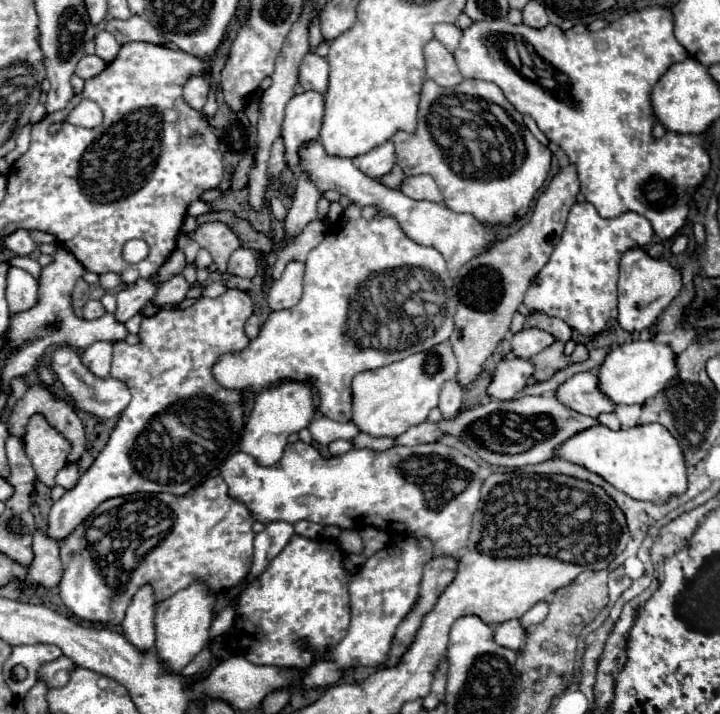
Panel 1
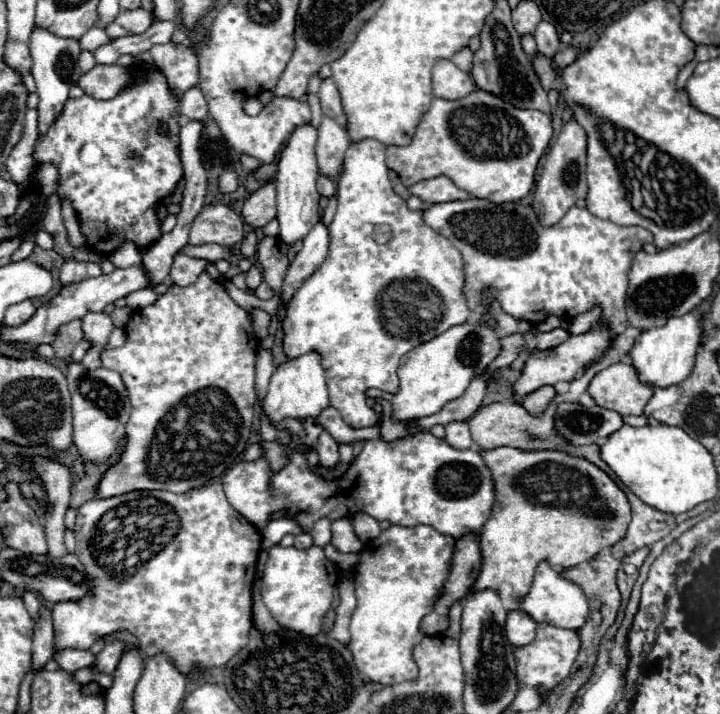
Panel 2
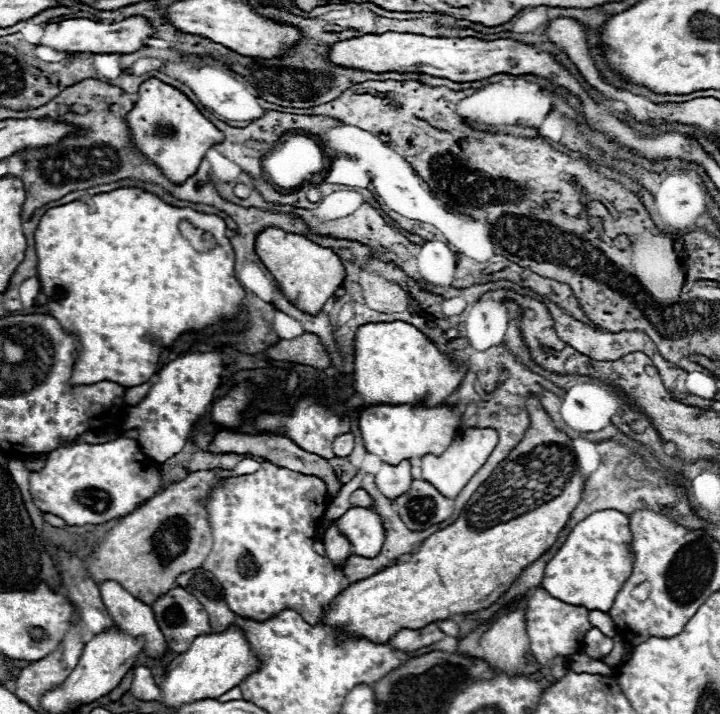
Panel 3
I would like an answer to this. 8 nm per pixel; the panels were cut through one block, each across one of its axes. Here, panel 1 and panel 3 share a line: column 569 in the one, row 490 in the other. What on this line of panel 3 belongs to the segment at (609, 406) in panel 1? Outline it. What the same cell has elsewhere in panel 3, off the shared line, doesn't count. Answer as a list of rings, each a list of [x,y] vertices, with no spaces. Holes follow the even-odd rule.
[[[408,460],[400,462],[396,466],[382,464],[380,472],[376,474],[376,486],[378,486],[378,490],[386,498],[390,498],[390,500],[396,500],[400,494],[408,492],[410,482],[412,482],[412,476],[410,476],[410,462]]]

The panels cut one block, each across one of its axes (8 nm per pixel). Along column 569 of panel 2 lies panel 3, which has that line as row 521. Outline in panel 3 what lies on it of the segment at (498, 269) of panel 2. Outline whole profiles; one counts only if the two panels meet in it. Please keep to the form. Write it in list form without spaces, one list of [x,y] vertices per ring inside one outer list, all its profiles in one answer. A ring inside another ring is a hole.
[[[262,462],[260,470],[254,474],[230,476],[222,488],[214,490],[212,500],[208,502],[214,546],[200,568],[214,574],[214,578],[220,582],[224,600],[234,614],[256,622],[266,622],[284,610],[294,610],[312,626],[322,622],[322,614],[330,602],[344,592],[346,578],[340,566],[334,566],[330,560],[314,552],[314,542],[318,536],[316,528],[326,506],[326,486],[320,478],[280,468],[272,462]]]

